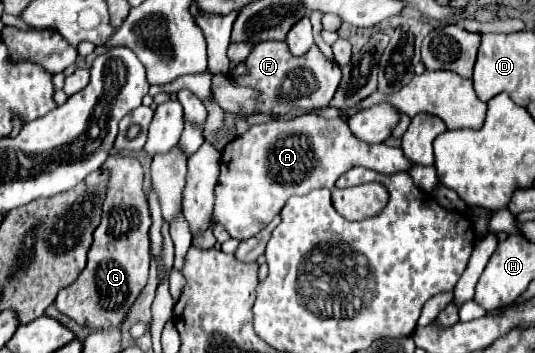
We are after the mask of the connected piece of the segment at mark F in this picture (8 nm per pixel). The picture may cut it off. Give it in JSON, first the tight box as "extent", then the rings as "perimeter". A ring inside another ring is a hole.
{"extent":[232,41,342,117],"perimeter":[[[262,41],[252,47],[244,63],[248,71],[240,77],[232,77],[232,81],[234,85],[254,89],[258,93],[258,109],[270,117],[284,117],[292,109],[316,111],[316,109],[328,107],[342,77],[340,65],[334,61],[328,61],[324,53],[318,49],[318,45],[312,45],[310,53],[304,53],[302,57],[294,57],[286,41]],[[286,79],[292,81],[290,97],[282,95],[282,85]]]}

